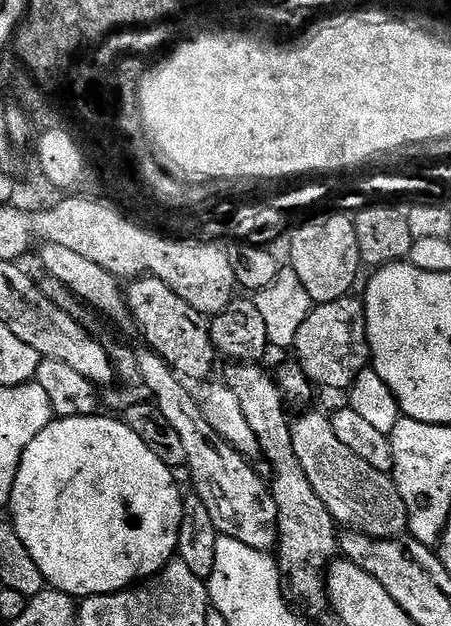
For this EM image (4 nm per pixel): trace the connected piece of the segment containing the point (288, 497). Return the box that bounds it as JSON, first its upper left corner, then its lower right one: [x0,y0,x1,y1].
[221,363,339,610]

